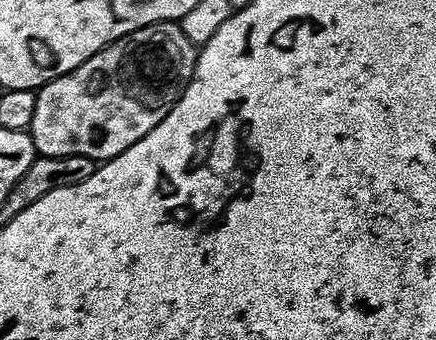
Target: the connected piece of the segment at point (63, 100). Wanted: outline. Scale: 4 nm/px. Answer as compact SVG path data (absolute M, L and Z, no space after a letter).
M157 21L147 27L139 27L107 47L103 47L91 59L79 63L62 77L51 79L36 90L35 119L31 119L28 132L33 146L43 157L59 155L83 155L94 163L104 163L117 157L127 147L139 143L171 111L181 97L197 66L198 50L183 35L177 21Z

